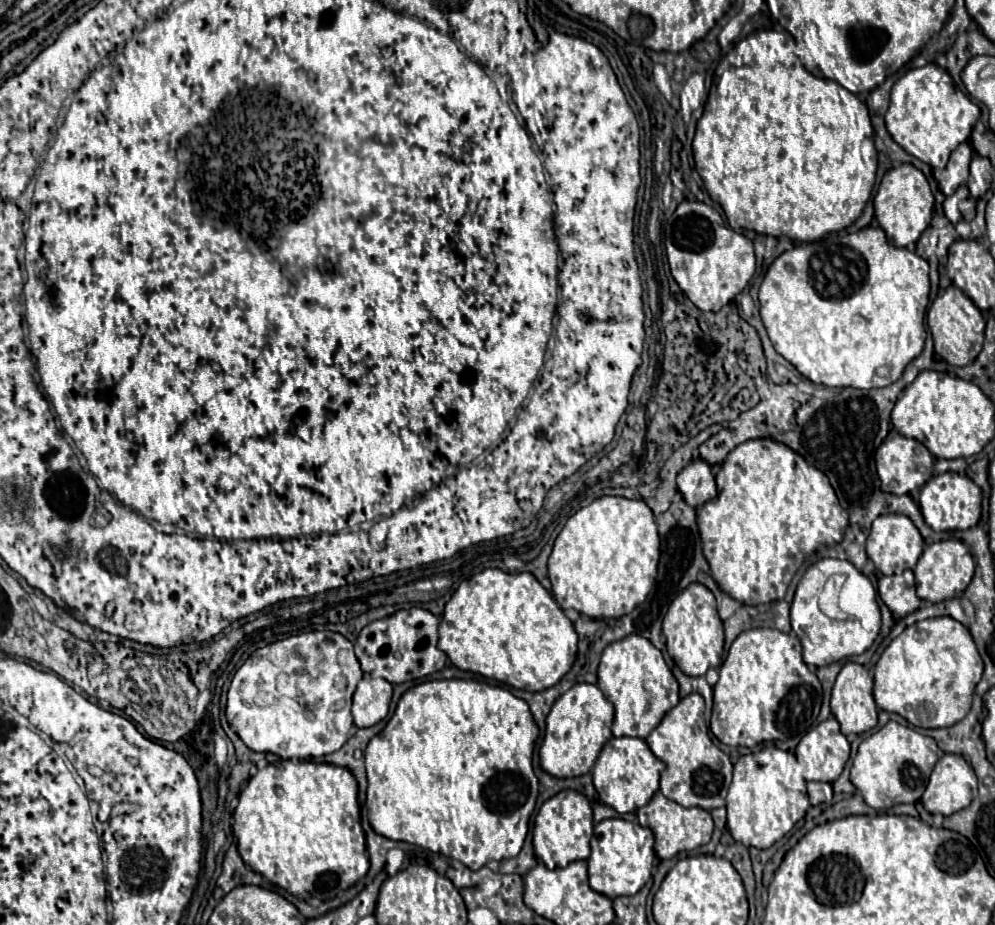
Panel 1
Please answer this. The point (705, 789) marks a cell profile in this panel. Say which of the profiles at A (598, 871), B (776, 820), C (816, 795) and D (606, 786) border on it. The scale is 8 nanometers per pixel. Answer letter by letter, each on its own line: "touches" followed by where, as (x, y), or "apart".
A: apart
B: touches (730, 784)
C: apart
D: touches (658, 759)

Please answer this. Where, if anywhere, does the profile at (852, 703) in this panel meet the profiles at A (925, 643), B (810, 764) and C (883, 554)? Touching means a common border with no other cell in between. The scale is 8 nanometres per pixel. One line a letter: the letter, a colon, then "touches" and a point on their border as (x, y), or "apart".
A: touches (874, 693)
B: touches (839, 726)
C: apart

